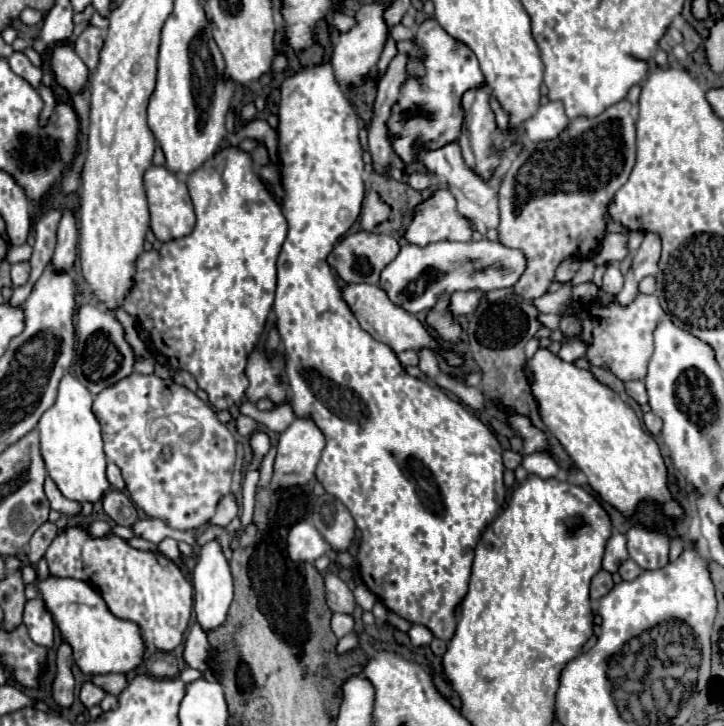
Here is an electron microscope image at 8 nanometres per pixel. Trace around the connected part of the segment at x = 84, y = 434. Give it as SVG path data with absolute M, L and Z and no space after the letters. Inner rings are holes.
M63 375L61 383L59 383L59 393L57 393L57 399L55 403L41 415L39 423L37 423L37 431L41 435L41 455L45 459L45 465L47 465L47 473L49 477L57 483L59 491L67 497L67 499L73 499L73 501L99 501L101 495L105 491L111 489L107 477L105 477L105 451L103 451L103 439L101 439L101 427L99 427L99 421L95 419L93 411L91 411L91 405L93 405L93 397L91 393L71 375Z

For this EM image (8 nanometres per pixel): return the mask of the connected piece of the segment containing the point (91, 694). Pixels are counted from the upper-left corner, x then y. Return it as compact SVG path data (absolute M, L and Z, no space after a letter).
M87 681L87 683L81 687L81 693L79 693L79 699L81 699L81 703L83 703L87 709L93 707L93 705L99 705L103 697L105 697L105 691L99 689L99 687L95 687L91 681Z

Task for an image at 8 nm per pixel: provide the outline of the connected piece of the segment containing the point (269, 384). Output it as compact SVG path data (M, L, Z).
M255 349L251 353L251 359L245 371L249 377L249 387L245 397L251 403L257 403L263 397L269 397L275 405L283 403L287 399L287 385L277 381L281 367L283 367L283 357L275 357L273 361L267 361L265 353Z

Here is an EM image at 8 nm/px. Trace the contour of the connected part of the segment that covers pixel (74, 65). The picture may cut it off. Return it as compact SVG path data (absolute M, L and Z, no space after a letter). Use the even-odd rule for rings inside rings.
M55 43L49 53L51 53L51 69L55 71L55 81L69 93L83 89L83 85L87 83L89 69L79 59L75 49L71 51L69 43Z

